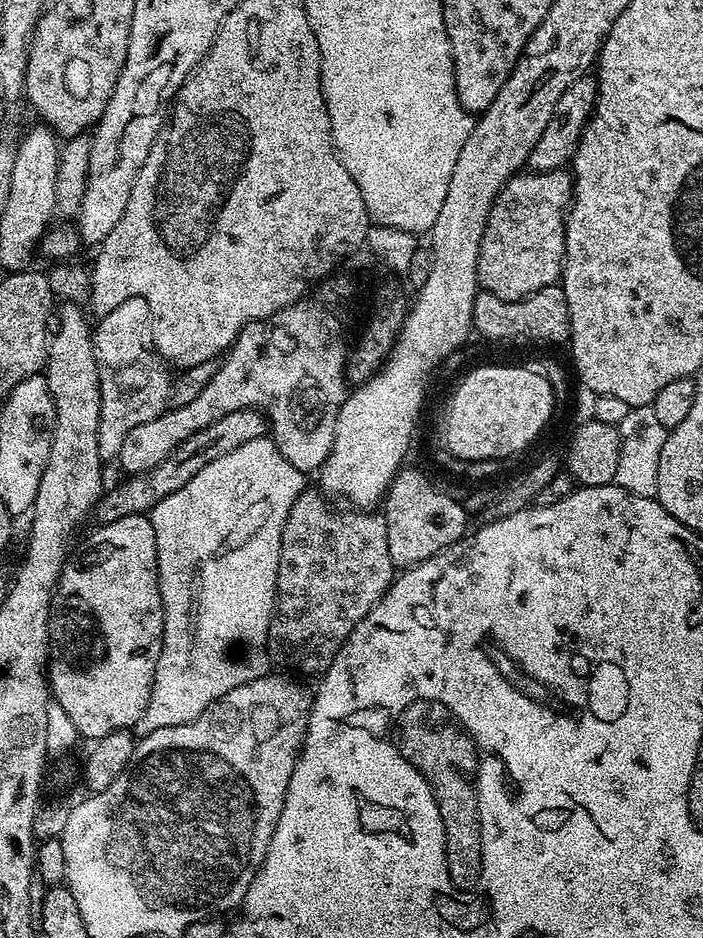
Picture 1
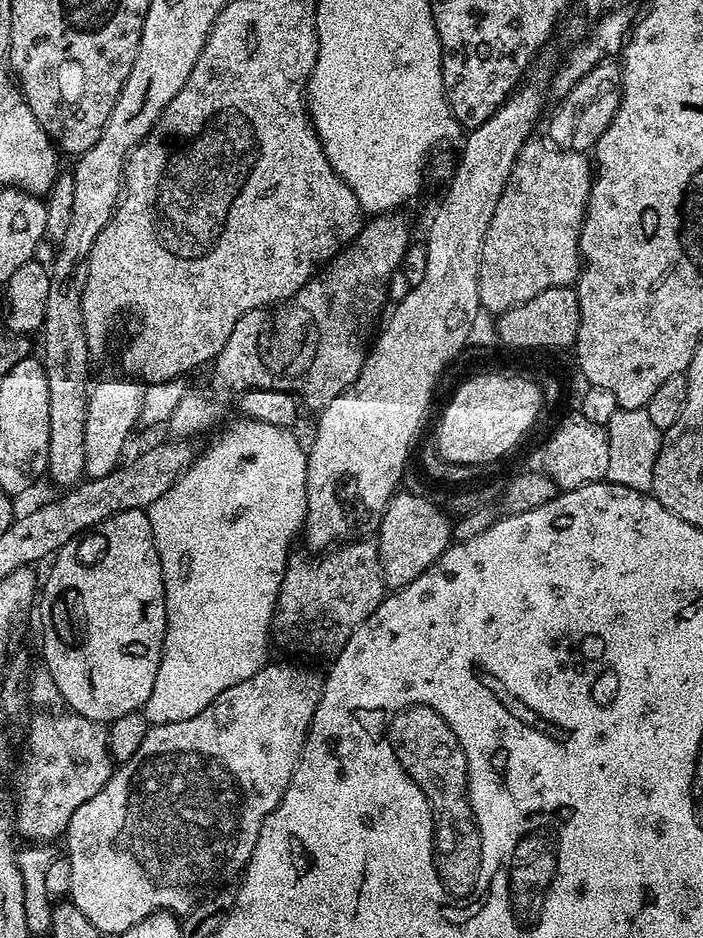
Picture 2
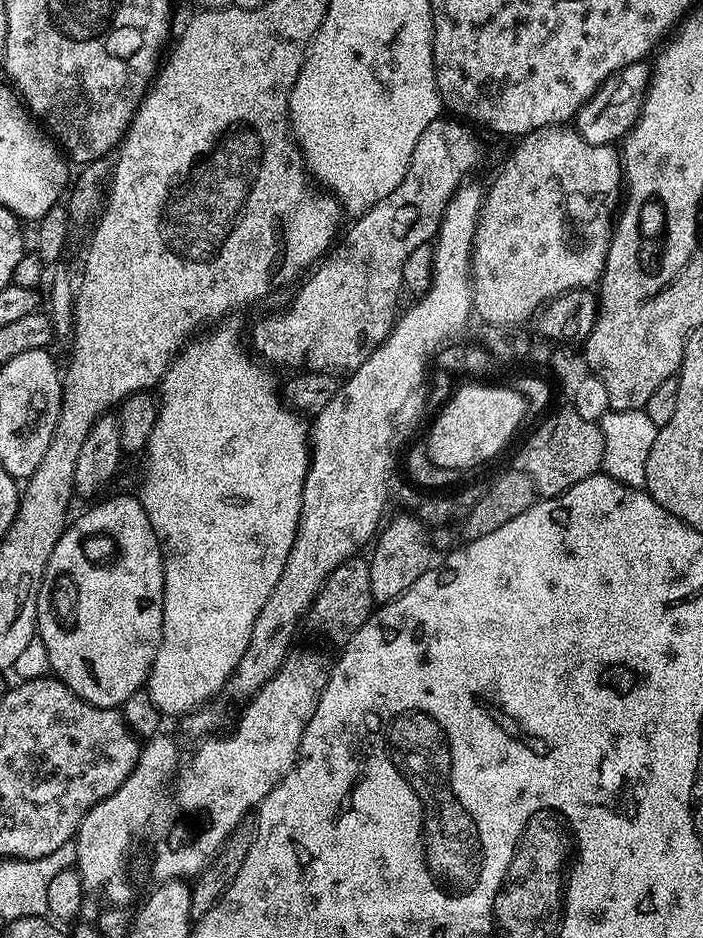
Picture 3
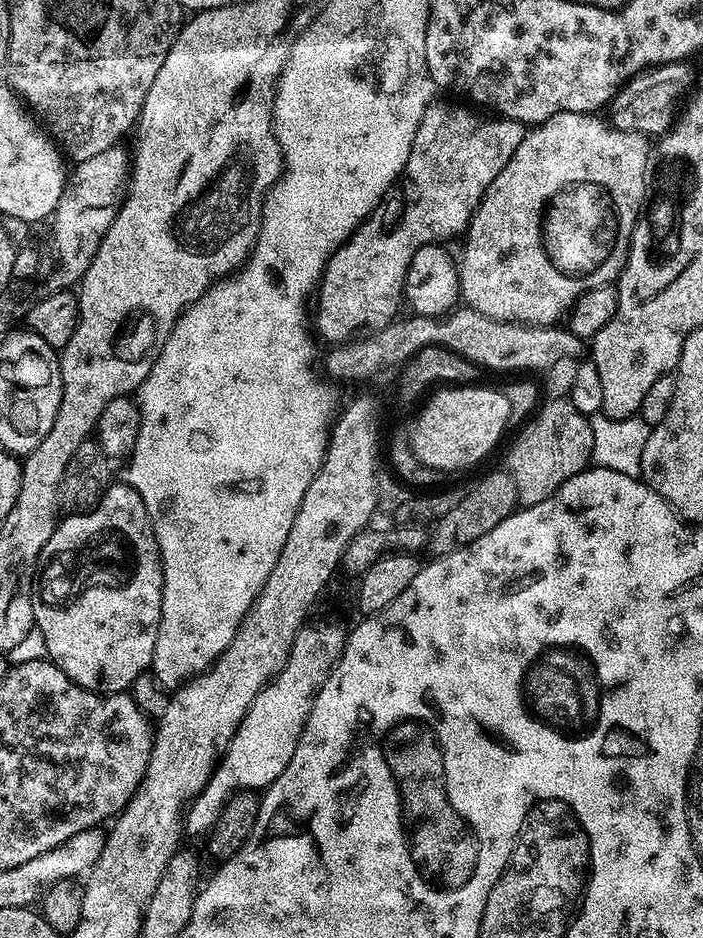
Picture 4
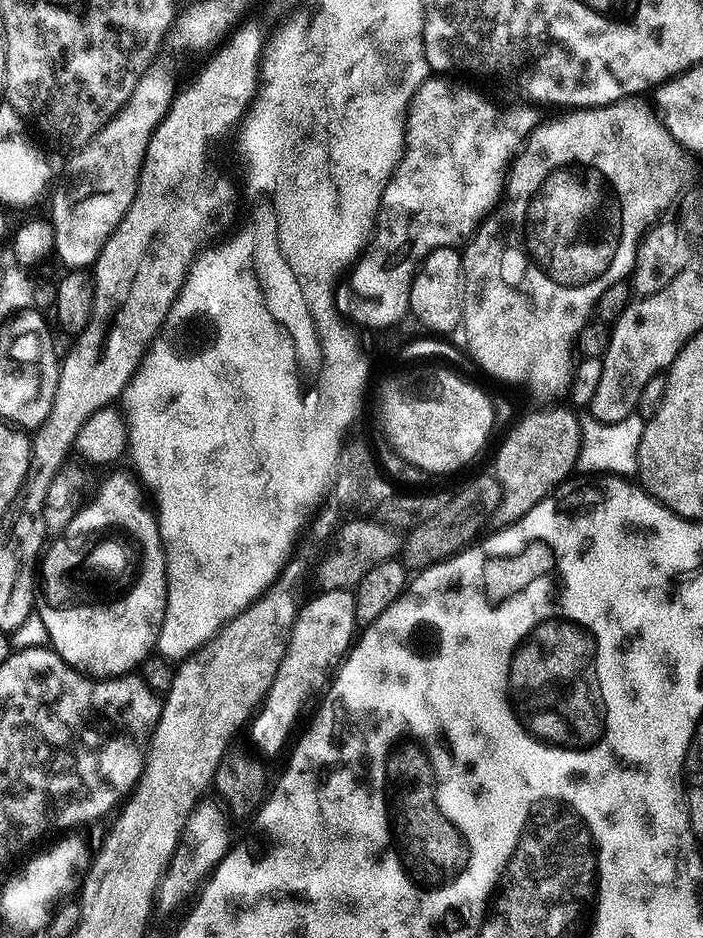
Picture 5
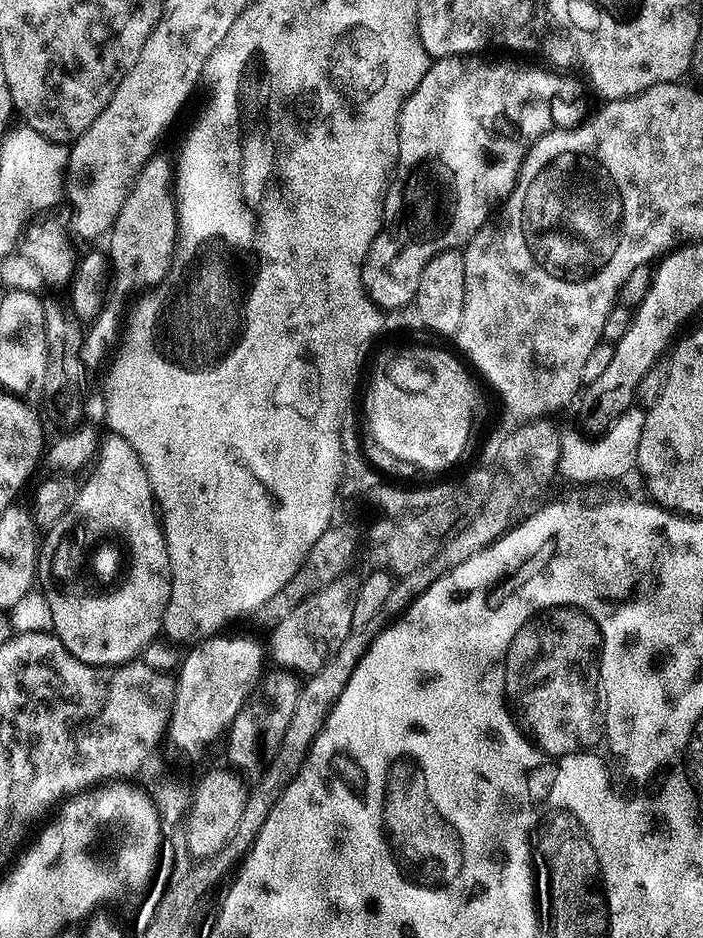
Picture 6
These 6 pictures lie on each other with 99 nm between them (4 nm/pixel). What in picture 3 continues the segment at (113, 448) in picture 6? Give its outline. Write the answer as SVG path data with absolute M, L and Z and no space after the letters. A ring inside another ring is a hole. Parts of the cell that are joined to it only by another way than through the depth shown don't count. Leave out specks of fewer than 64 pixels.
M135 495L114 496L110 500L103 500L96 502L101 502L101 504L96 504L89 510L87 516L84 517L85 521L108 528L108 531L116 532L116 536L119 536L119 549L125 554L126 559L116 565L115 568L104 572L93 569L86 570L79 566L73 567L72 570L76 573L76 580L80 580L80 628L76 628L76 632L60 632L60 628L56 628L56 624L52 624L52 616L48 616L48 604L44 604L44 600L38 600L36 631L38 639L46 646L46 654L50 654L50 666L55 679L61 680L74 694L78 694L78 698L82 698L94 706L119 709L132 694L147 685L148 675L152 673L152 667L154 666L154 658L158 654L158 646L162 638L162 614L164 613L164 553L160 550L160 539L157 538L156 531L150 526L150 518Z

